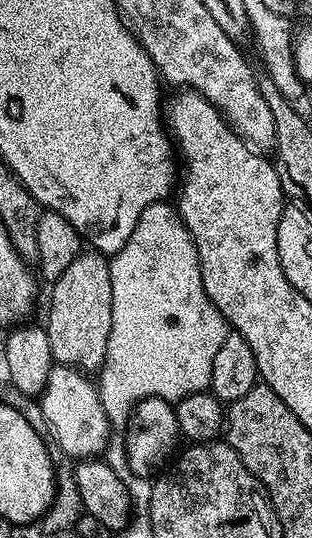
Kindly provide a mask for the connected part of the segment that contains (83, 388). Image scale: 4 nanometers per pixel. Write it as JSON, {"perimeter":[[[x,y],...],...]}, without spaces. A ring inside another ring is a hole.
{"perimeter":[[[55,366],[47,378],[47,386],[42,390],[39,397],[43,418],[50,432],[48,432],[48,435],[55,442],[59,442],[63,446],[63,450],[77,462],[100,457],[102,455],[101,451],[109,444],[109,436],[111,437],[109,419],[103,410],[103,402],[101,401],[98,385],[94,381],[92,384],[85,376],[88,375],[84,371],[68,366]]]}

